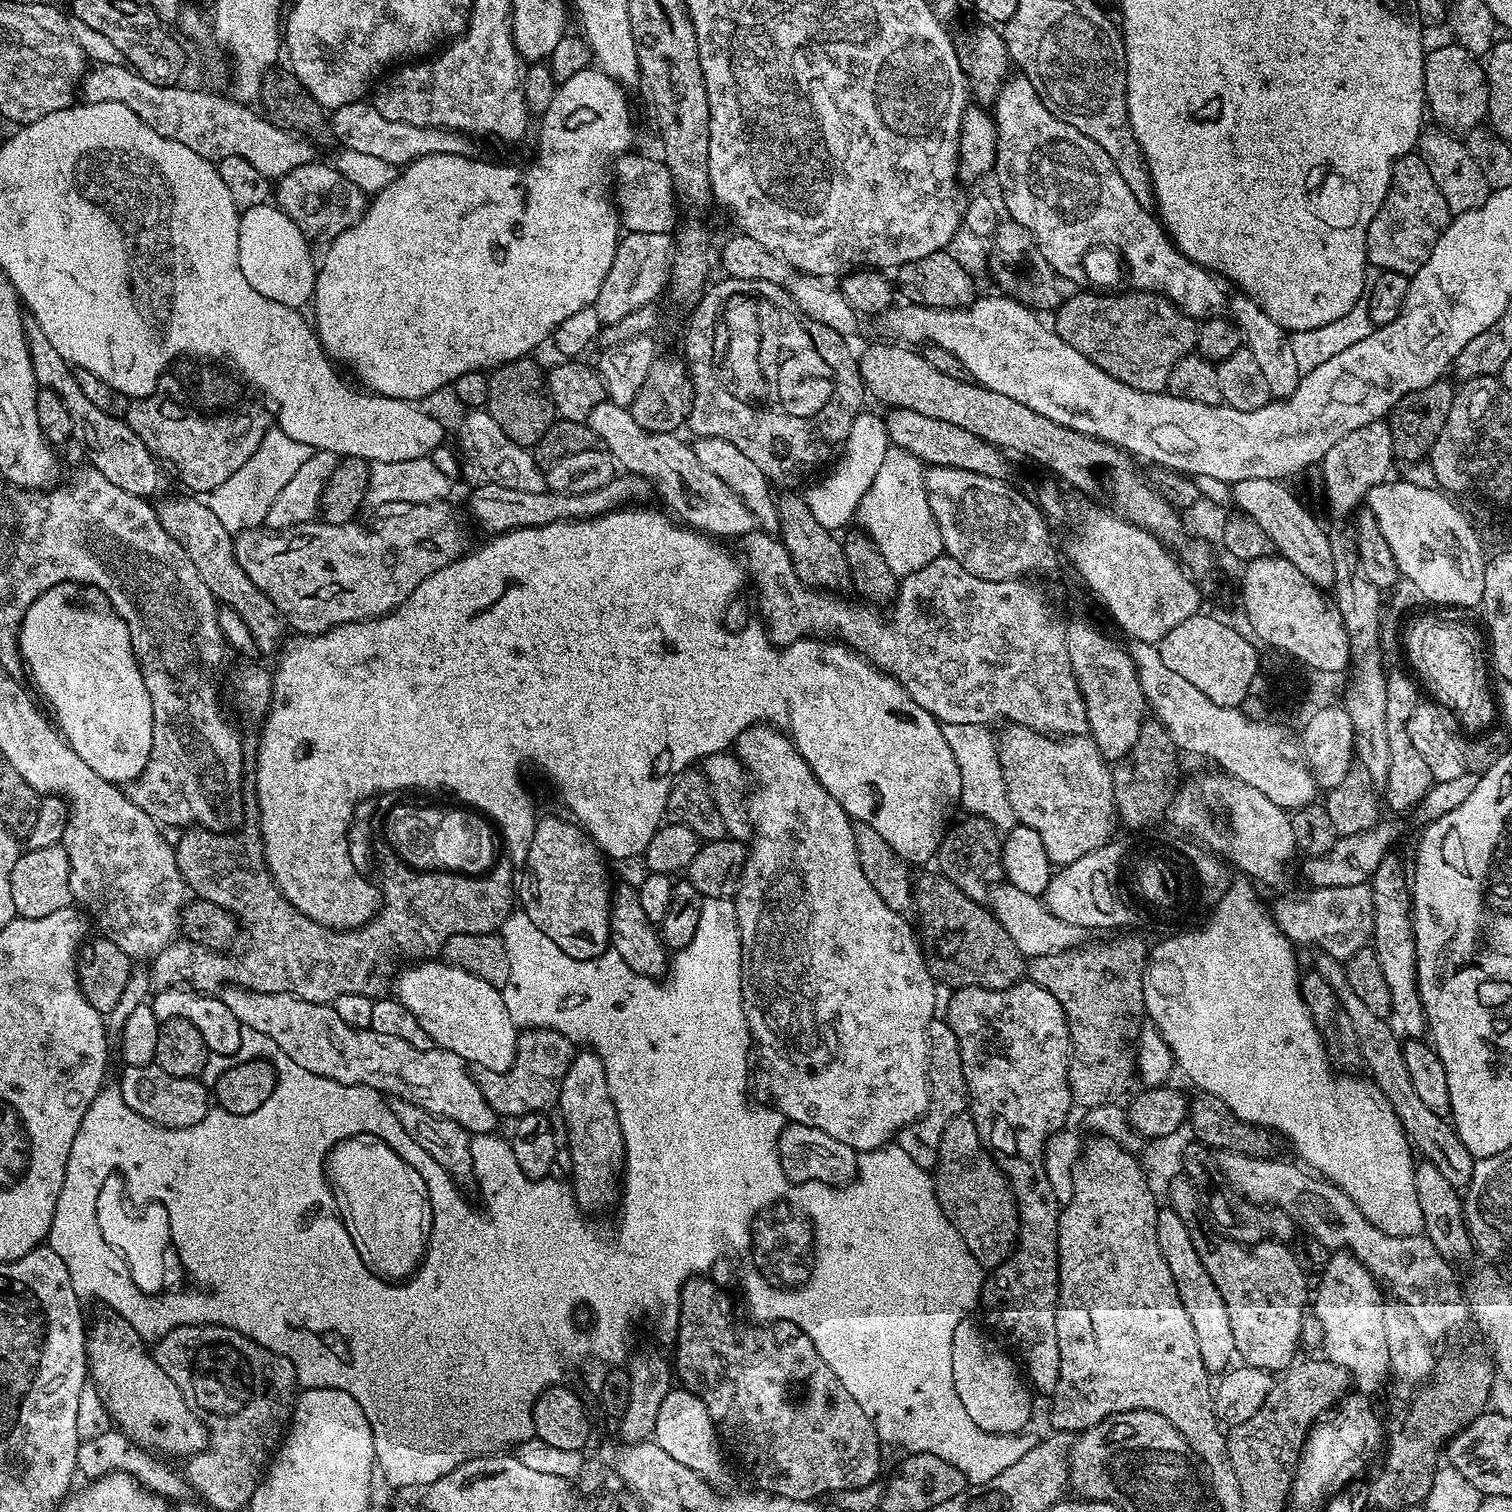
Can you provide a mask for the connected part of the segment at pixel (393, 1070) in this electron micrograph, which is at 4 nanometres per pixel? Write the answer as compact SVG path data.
M224 986L219 989L218 995L230 1014L234 1014L234 1018L238 1018L243 1027L258 1030L258 1034L266 1034L266 1038L274 1038L274 1042L278 1042L280 1049L294 1058L298 1066L311 1068L314 1074L325 1076L339 1084L361 1084L385 1097L405 1100L422 1110L430 1110L430 1114L438 1114L442 1118L458 1122L472 1134L497 1131L496 1112L486 1102L477 1077L468 1073L471 1072L469 1065L458 1058L458 1054L435 1046L430 1050L418 1050L418 1046L410 1046L410 1042L402 1042L402 1038L394 1038L391 1034L378 1034L371 1028L351 1028L346 1026L346 1022L342 1022L342 1018L338 1018L331 1004L306 1002L285 992L266 994L239 986Z

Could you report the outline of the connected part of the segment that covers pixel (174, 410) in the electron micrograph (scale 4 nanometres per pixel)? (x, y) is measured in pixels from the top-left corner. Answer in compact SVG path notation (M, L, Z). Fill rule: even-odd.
M165 374L160 377L156 391L129 403L126 419L134 434L146 442L157 460L165 465L172 464L189 493L207 494L222 486L222 482L226 482L234 470L242 470L268 433L269 409L267 412L260 404L248 404L241 412L236 411L205 414L197 410L186 402L179 379L175 375Z

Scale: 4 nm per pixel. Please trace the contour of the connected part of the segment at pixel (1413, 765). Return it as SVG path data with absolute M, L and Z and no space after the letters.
M1389 671L1386 675L1386 725L1387 744L1390 746L1390 766L1382 785L1382 800L1387 807L1389 804L1394 811L1408 814L1430 791L1434 781L1430 774L1430 766L1426 766L1426 762L1422 759L1422 754L1418 754L1414 742L1410 742L1410 734L1406 734L1406 722L1418 702L1418 695L1416 696L1418 684L1407 671L1404 672Z

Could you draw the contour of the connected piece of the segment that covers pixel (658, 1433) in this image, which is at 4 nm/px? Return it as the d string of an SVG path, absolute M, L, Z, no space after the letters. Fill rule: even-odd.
M673 1387L662 1399L654 1439L658 1446L662 1446L662 1450L666 1450L666 1454L670 1454L670 1458L682 1462L682 1466L690 1466L694 1474L698 1474L709 1484L720 1486L727 1478L724 1456L720 1453L722 1441L717 1433L716 1423L710 1418L706 1406L687 1388Z

